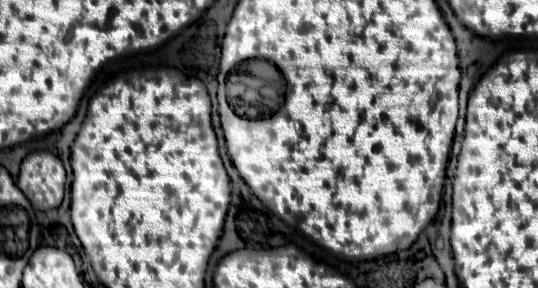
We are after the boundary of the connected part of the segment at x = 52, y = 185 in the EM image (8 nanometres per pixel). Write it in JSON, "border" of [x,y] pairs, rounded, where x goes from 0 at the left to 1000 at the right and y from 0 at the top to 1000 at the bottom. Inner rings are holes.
{"border":[[[91,524],[50,538],[43,552],[32,642],[61,726],[91,733],[110,719],[121,677],[121,587],[113,552]]]}

